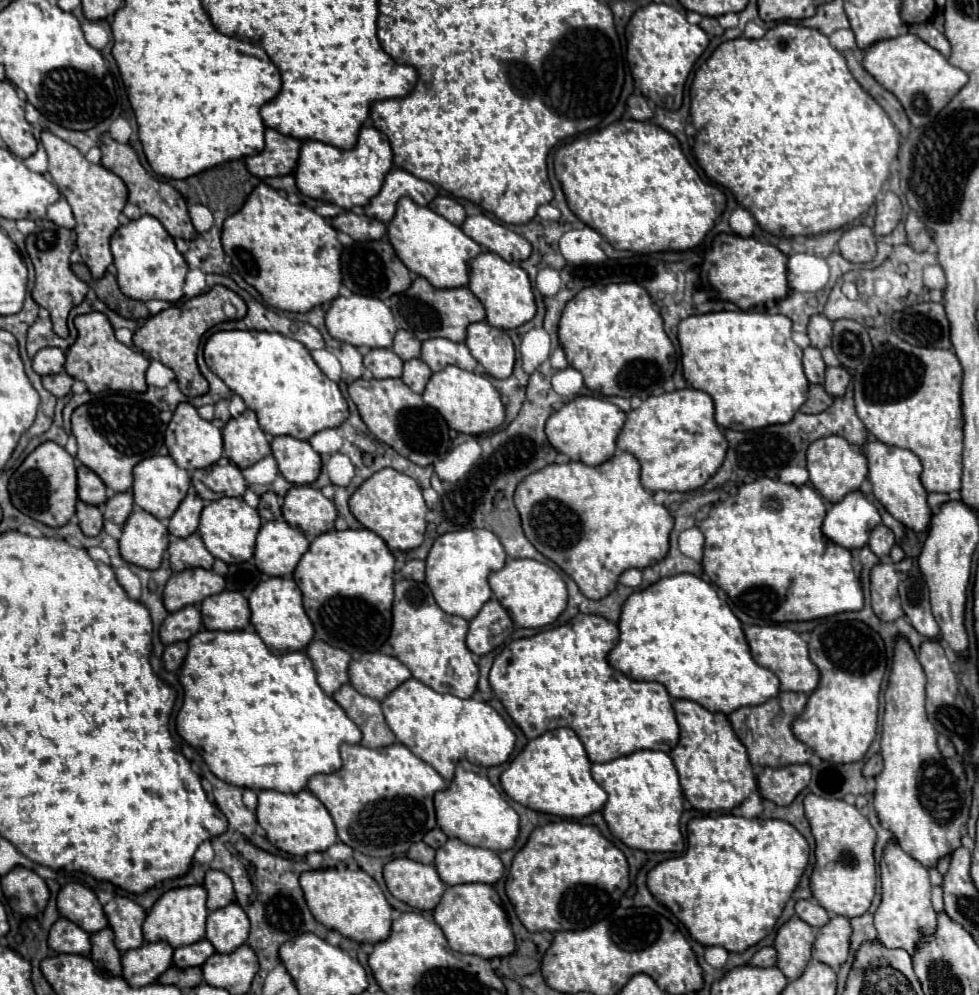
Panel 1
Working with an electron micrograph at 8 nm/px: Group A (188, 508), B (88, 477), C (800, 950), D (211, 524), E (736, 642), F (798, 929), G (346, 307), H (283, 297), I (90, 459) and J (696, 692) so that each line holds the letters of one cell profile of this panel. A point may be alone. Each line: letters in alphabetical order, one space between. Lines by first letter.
A
B
C F
D
E J
G
H
I

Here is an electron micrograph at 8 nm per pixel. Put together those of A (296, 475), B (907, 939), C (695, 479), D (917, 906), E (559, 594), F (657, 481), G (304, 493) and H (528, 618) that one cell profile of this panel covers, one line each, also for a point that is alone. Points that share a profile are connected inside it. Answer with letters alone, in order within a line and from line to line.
A
B D
C F
E H
G

